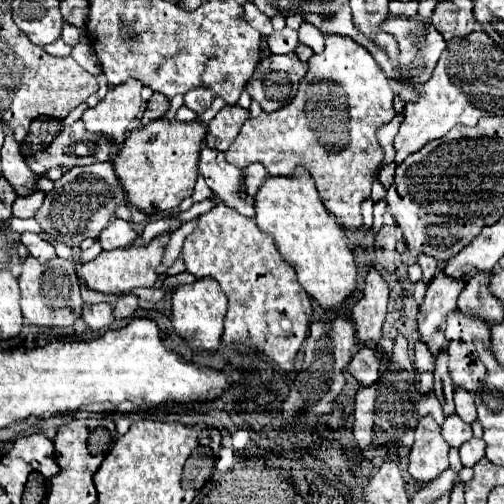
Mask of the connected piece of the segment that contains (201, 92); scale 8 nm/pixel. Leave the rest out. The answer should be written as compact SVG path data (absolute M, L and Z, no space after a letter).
M194 88L192 92L188 92L184 96L184 106L194 110L196 114L202 114L212 104L212 100L214 100L214 96L212 96L210 88Z

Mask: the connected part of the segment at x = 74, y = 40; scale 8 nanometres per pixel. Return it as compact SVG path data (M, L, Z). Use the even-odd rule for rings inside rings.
M64 24L64 30L62 30L62 40L64 40L66 44L74 46L74 44L78 44L80 34L84 34L84 30L80 30L80 28L76 28L76 26L70 26L70 24Z

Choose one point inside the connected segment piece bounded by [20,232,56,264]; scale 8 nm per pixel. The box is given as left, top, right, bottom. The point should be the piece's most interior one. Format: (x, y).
(43, 252)

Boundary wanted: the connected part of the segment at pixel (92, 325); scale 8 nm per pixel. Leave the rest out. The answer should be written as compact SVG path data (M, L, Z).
M84 304L84 314L82 314L86 326L92 332L100 332L104 328L108 328L108 324L114 320L112 316L112 306L110 304Z

